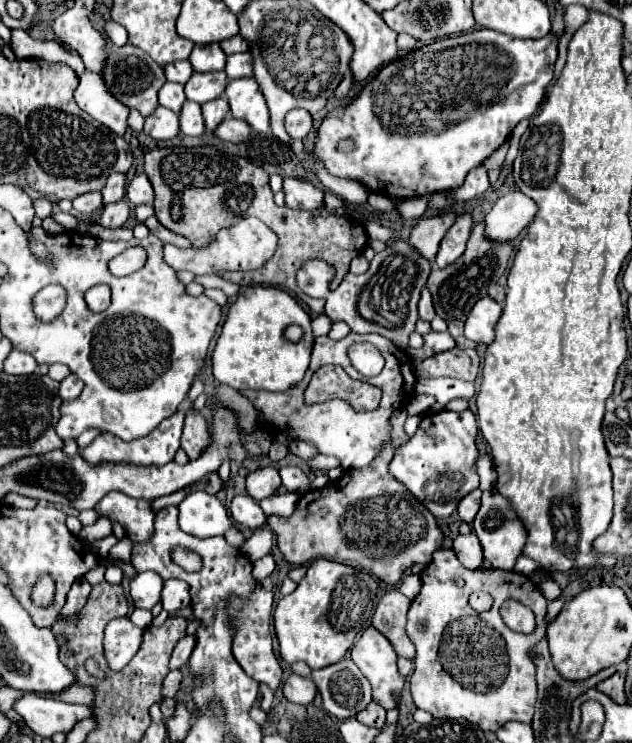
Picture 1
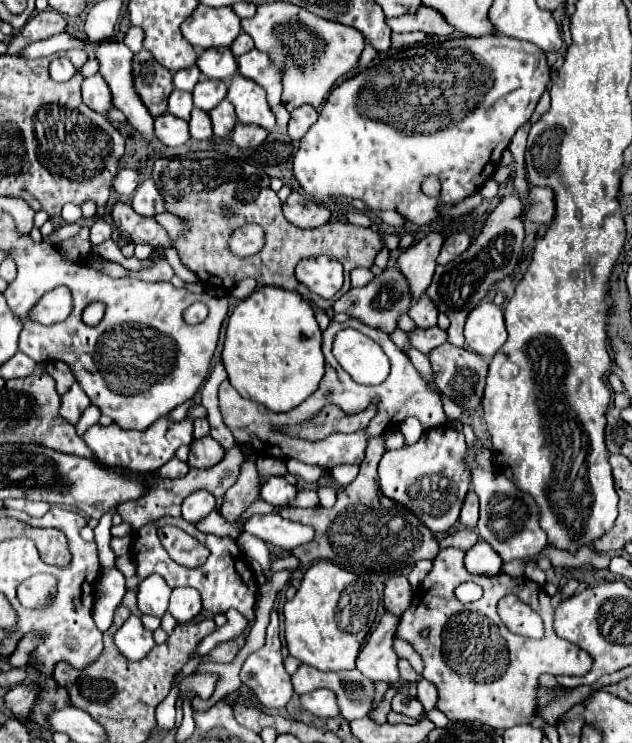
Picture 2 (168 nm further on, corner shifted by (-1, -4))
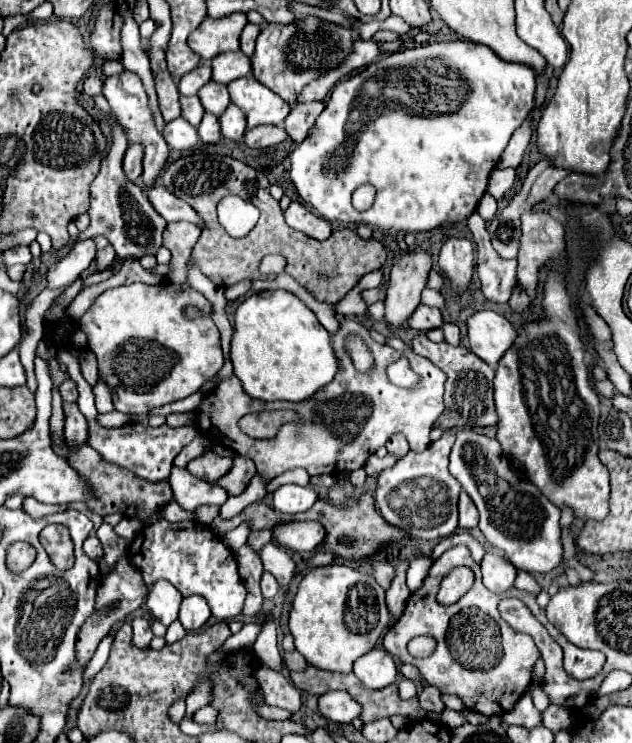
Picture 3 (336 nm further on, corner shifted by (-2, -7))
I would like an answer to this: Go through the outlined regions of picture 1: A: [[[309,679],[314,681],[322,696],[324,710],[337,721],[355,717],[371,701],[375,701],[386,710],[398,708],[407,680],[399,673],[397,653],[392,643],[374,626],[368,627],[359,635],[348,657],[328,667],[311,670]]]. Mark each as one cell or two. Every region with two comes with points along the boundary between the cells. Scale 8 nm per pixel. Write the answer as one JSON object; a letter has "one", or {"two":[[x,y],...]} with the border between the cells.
{"A":{"two":[[349,656],[371,684],[371,697],[373,700]]}}

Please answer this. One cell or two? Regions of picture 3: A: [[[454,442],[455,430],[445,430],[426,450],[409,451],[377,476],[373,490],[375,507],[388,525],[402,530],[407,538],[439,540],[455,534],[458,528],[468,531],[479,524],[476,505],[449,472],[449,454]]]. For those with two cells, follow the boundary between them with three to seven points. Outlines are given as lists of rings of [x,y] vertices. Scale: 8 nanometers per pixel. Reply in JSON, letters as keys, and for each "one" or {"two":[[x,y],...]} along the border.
{"A":{"two":[[462,490],[457,499],[457,525],[459,527]]}}

